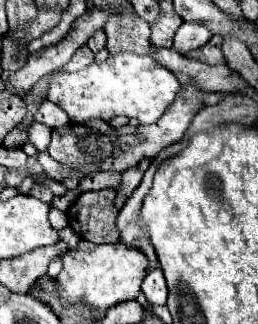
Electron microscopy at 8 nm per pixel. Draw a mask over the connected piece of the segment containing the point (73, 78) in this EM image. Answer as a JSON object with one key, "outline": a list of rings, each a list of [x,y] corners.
{"outline":[[[123,52],[119,56],[109,56],[105,62],[79,70],[79,72],[57,72],[51,78],[47,100],[65,110],[71,122],[83,124],[87,120],[105,120],[109,122],[115,116],[137,118],[139,124],[153,124],[163,116],[163,112],[177,98],[181,84],[179,80],[149,54],[139,56]]]}

